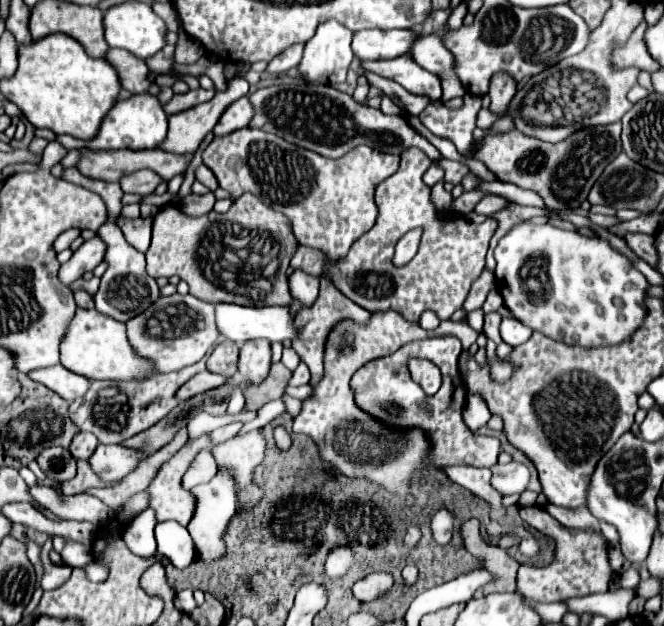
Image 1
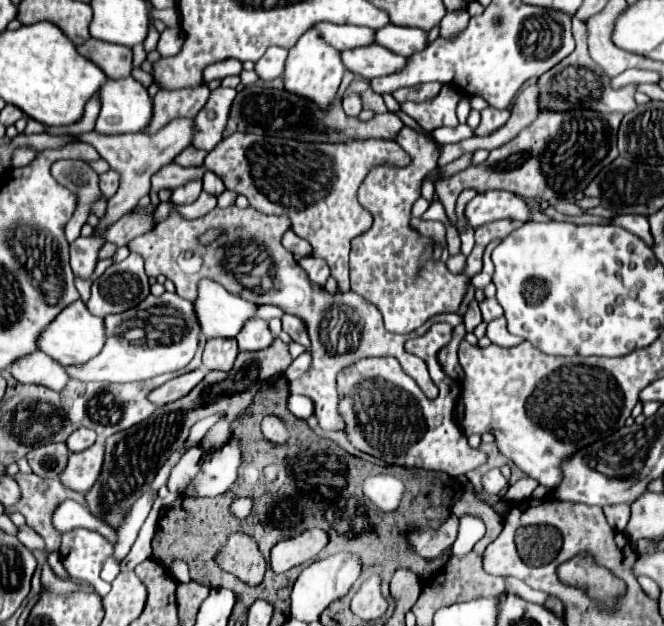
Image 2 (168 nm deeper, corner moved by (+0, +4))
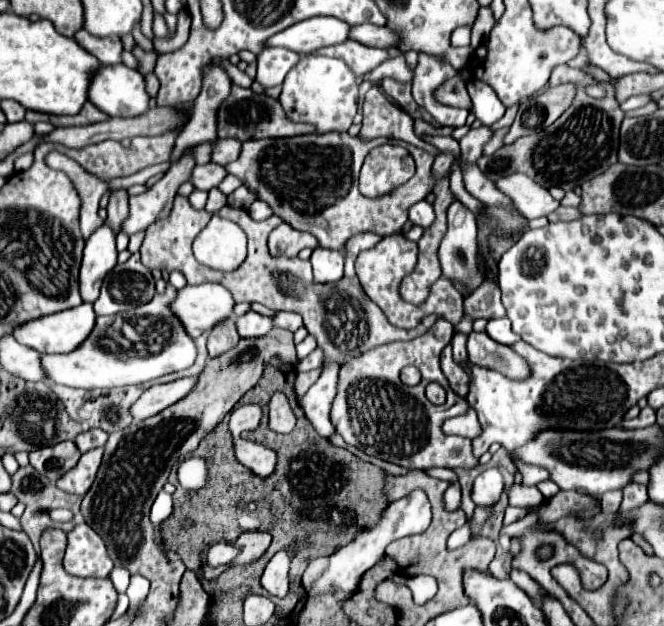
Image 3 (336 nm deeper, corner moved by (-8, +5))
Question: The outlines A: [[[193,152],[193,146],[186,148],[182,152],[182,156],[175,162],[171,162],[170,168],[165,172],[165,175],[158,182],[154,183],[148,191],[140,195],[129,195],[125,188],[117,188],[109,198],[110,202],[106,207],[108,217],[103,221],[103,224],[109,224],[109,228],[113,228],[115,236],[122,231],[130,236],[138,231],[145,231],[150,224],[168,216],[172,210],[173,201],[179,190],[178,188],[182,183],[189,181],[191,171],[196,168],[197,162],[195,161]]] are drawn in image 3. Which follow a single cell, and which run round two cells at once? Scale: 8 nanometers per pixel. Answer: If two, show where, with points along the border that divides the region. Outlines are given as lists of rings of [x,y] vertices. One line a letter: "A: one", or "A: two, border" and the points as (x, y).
A: two, border (128, 194), (128, 211), (122, 221), (122, 230)

